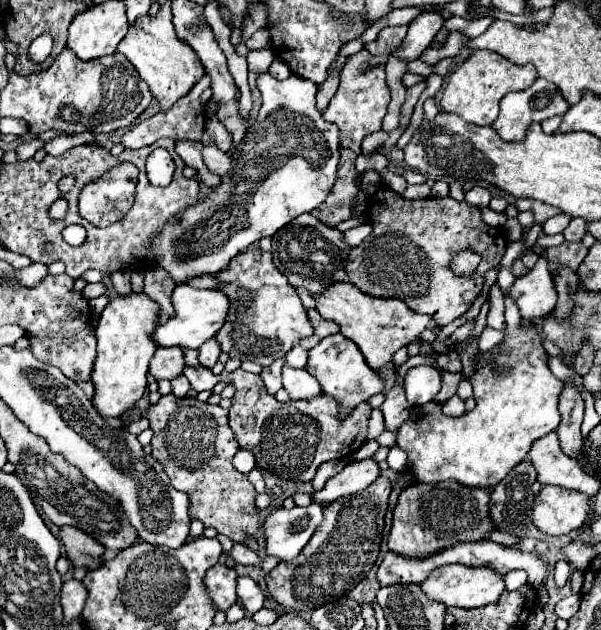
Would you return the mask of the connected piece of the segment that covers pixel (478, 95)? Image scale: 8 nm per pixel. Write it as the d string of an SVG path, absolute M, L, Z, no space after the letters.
M473 51L467 61L463 61L449 77L443 89L441 107L447 113L455 113L473 125L493 125L499 113L499 101L509 91L529 89L537 79L533 65L515 65L495 51Z

